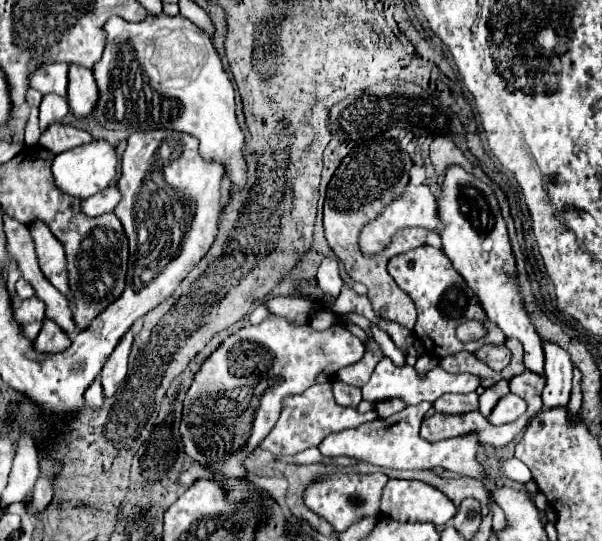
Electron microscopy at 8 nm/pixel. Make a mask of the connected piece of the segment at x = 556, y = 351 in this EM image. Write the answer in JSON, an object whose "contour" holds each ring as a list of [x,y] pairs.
{"contour":[[[542,341],[542,347],[544,347],[544,375],[546,375],[546,387],[542,393],[544,407],[552,409],[568,405],[572,389],[570,355],[550,341]]]}

